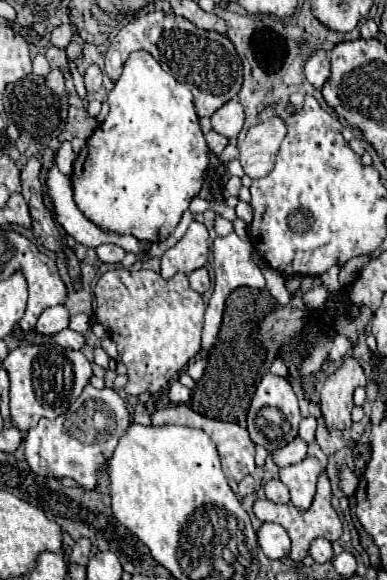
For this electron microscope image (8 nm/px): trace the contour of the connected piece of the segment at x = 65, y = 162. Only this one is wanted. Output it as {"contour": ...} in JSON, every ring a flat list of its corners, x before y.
{"contour":[[62,142,60,150,58,150,56,164,58,164,58,170,60,170,64,176,70,176,70,174,72,174,72,164,74,164,74,158,76,158,76,154,72,152,70,142]]}

